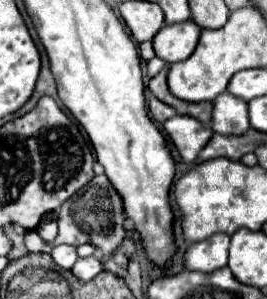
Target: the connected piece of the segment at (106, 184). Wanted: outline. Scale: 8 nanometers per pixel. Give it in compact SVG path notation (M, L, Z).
M105 174L95 176L91 180L91 184L87 184L87 188L81 188L79 192L75 192L75 196L71 196L71 200L67 200L67 204L63 204L63 208L59 208L57 212L57 222L59 222L59 234L53 242L45 242L37 232L27 232L25 234L25 246L29 252L47 252L51 254L51 250L63 242L67 244L93 244L97 246L105 256L111 256L111 252L123 242L125 238L125 228L123 228L123 204L119 200L117 190L111 186L111 182L107 180Z

